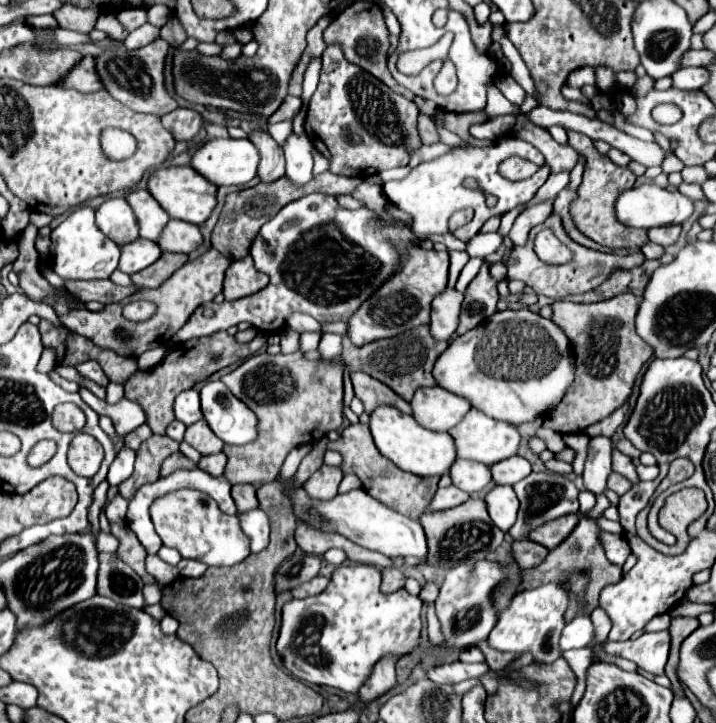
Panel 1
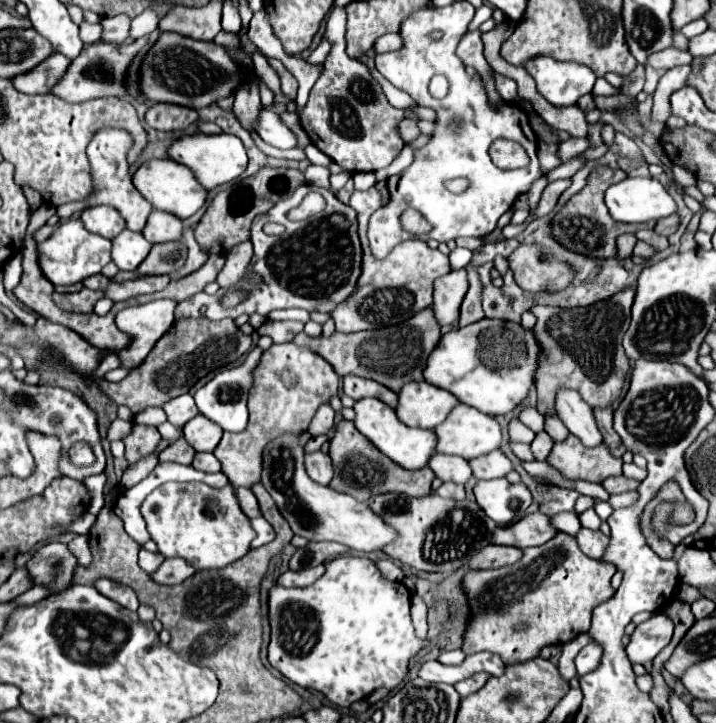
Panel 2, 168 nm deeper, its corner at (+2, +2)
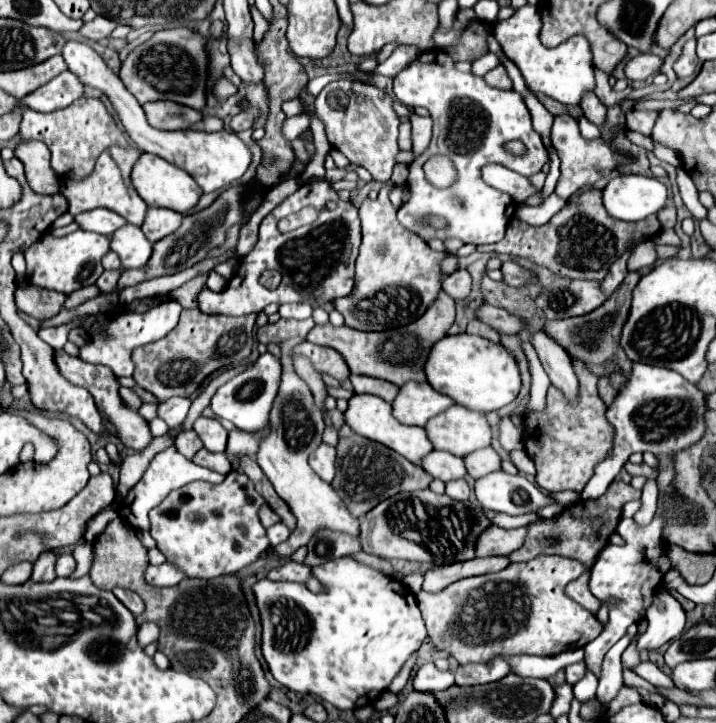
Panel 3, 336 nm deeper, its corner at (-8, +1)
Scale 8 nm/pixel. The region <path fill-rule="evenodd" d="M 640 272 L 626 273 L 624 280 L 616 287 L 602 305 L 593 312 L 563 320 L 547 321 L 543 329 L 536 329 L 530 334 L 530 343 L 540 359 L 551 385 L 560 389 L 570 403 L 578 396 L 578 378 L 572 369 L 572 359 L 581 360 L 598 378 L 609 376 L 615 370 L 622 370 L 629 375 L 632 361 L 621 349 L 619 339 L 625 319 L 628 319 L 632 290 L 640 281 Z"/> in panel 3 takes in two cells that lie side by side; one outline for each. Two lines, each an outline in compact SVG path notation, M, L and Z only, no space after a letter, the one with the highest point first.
M627 272L614 293L596 310L582 316L547 321L543 330L564 347L571 359L584 362L598 378L609 376L615 370L622 370L624 375L629 375L632 361L626 356L624 349L621 349L619 339L625 319L628 319L632 290L640 281L640 277L640 272Z
M536 329L531 332L529 339L551 385L560 389L570 403L576 401L578 378L572 369L572 359L568 352L543 329Z

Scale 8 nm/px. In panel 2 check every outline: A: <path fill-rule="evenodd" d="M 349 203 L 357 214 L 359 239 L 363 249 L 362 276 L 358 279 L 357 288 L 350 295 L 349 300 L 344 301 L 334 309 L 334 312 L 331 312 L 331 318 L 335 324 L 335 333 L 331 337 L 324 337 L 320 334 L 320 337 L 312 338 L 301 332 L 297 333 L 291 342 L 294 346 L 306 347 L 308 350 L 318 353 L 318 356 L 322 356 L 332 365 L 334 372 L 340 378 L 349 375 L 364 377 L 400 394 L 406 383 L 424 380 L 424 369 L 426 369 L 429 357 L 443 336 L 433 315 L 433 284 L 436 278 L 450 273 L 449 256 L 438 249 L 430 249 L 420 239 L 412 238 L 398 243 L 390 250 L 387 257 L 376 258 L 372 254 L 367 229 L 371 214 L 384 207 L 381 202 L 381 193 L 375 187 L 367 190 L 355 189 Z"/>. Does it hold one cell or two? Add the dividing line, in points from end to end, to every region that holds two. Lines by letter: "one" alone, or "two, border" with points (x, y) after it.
A: two, border (431, 306), (427, 306), (397, 324), (348, 333), (335, 331)

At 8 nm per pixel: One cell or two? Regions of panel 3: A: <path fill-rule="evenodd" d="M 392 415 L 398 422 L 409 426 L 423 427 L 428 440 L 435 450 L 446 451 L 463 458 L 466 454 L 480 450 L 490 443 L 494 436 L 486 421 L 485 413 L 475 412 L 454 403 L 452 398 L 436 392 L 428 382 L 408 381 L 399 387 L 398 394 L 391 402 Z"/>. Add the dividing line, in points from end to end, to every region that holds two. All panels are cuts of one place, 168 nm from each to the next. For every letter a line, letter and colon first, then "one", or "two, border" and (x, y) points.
A: two, border (454, 403), (433, 416), (422, 426)

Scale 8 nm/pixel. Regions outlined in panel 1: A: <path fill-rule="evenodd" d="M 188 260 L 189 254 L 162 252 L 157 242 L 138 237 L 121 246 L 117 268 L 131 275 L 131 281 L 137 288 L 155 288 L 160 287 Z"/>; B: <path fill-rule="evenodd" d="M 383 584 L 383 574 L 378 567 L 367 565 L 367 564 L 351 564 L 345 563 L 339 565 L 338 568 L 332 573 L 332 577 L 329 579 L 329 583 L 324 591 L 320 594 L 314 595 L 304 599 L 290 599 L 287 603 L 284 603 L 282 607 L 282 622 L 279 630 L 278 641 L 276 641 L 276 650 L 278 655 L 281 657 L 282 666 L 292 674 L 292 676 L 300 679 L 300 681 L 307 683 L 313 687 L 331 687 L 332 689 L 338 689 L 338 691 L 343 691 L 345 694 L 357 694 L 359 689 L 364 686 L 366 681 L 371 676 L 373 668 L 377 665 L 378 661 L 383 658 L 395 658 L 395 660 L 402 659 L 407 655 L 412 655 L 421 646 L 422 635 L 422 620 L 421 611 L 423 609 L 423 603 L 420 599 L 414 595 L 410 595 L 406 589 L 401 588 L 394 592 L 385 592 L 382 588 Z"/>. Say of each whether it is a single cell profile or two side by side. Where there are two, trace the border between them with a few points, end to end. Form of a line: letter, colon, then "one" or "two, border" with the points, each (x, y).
A: two, border (163, 252), (150, 265), (131, 276)
B: one

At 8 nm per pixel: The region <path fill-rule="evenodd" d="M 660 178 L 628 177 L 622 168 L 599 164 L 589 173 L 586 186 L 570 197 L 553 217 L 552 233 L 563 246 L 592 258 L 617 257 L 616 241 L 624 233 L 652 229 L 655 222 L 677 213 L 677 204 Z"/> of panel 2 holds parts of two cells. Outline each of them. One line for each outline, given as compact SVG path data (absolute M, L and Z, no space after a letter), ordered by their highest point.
M599 164L589 173L586 186L579 193L570 197L566 205L560 208L558 214L553 217L552 233L563 246L578 252L579 254L592 256L592 258L617 257L616 241L619 235L624 233L635 234L638 230L652 229L654 223L627 224L616 222L610 216L605 205L605 192L610 185L615 185L628 177L622 168L611 168L606 164Z
M626 177L623 181L610 185L605 192L605 205L614 221L627 224L655 223L664 217L677 213L677 204L660 178Z

